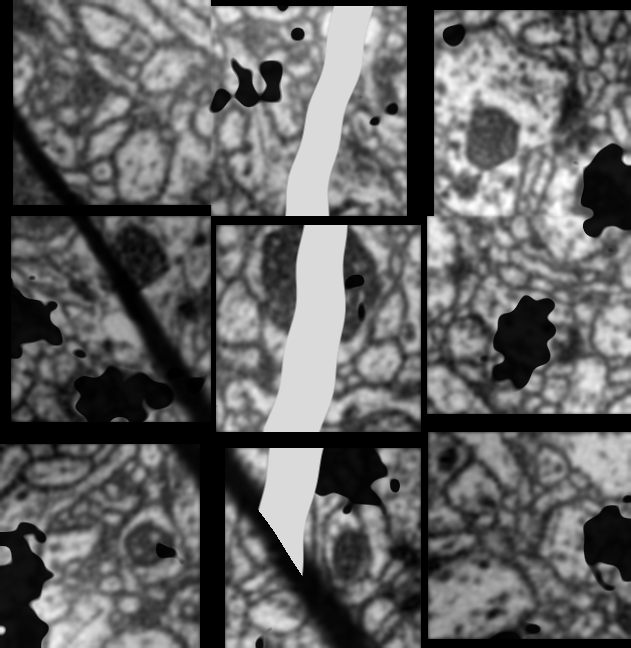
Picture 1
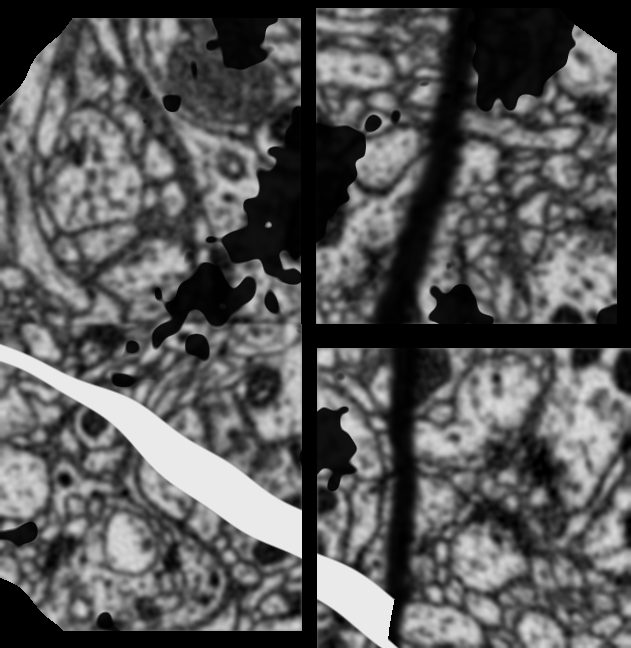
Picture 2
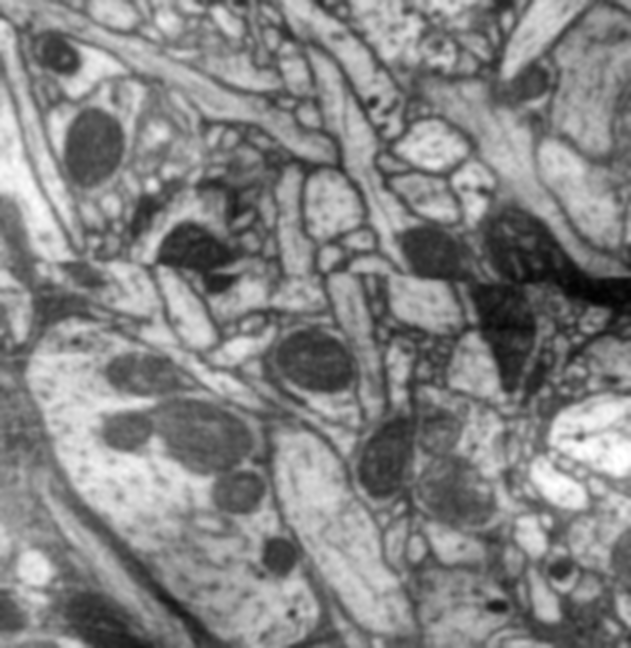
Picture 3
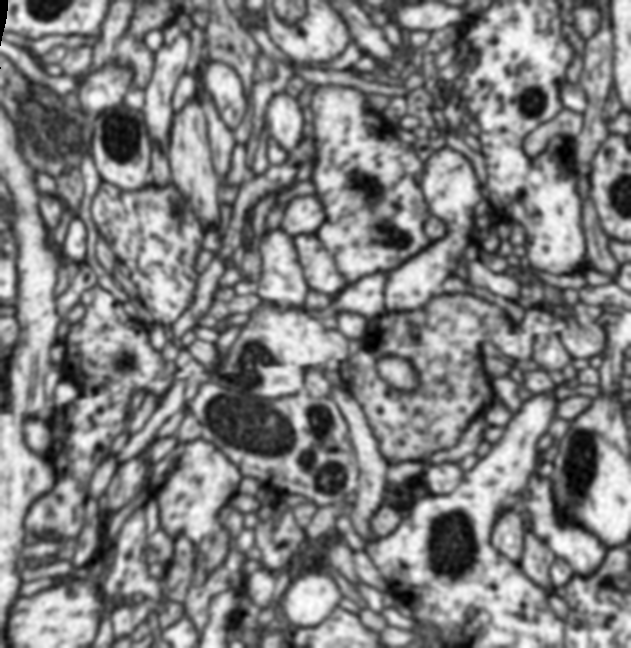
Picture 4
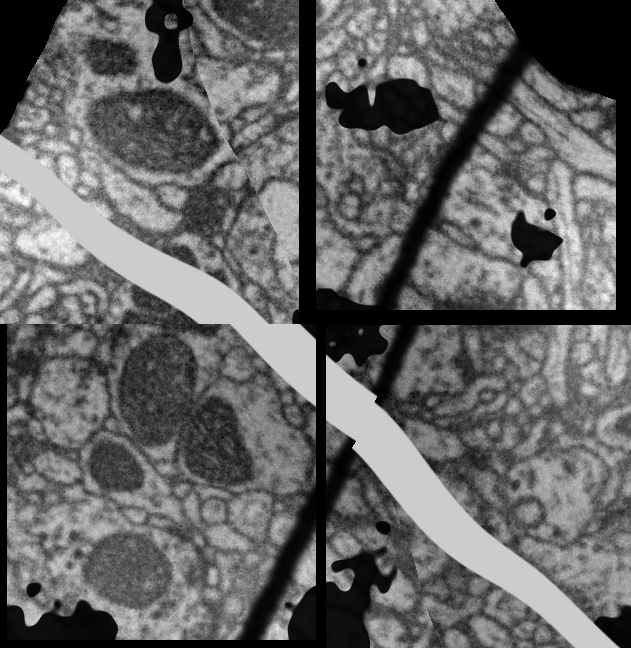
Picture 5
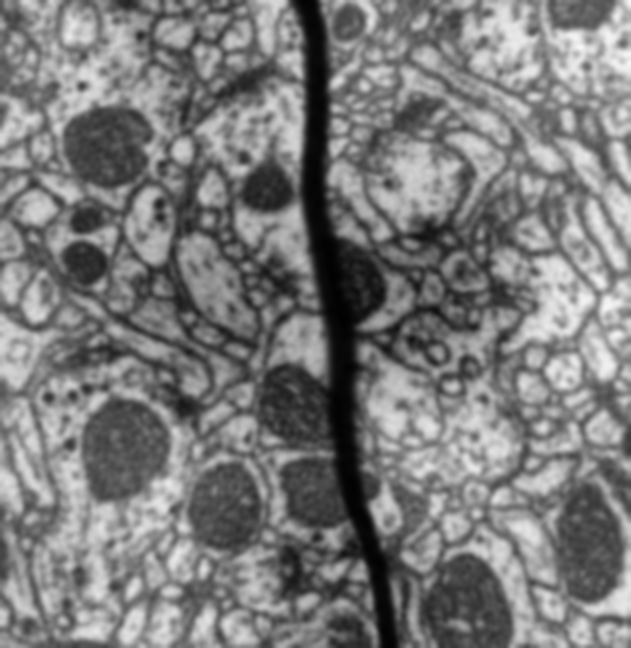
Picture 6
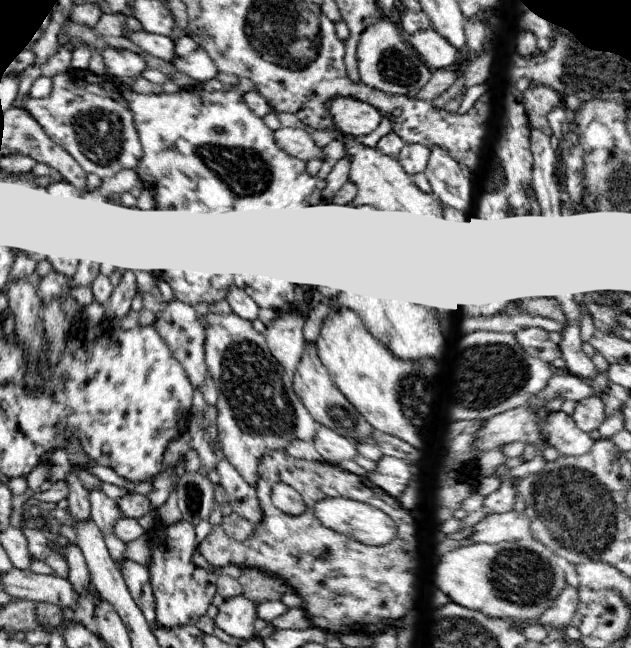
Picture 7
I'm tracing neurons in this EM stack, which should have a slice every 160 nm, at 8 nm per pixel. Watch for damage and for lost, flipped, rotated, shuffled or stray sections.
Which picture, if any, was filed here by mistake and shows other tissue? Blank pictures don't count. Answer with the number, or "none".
3

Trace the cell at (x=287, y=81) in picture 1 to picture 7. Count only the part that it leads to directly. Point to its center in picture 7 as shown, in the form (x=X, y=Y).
(x=88, y=120)

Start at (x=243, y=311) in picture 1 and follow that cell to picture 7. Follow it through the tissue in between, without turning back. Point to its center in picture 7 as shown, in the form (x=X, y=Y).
(x=321, y=397)

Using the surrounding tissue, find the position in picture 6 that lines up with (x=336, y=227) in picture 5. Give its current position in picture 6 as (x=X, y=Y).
(x=404, y=361)

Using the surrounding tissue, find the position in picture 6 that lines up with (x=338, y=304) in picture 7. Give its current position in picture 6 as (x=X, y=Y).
(x=270, y=298)

